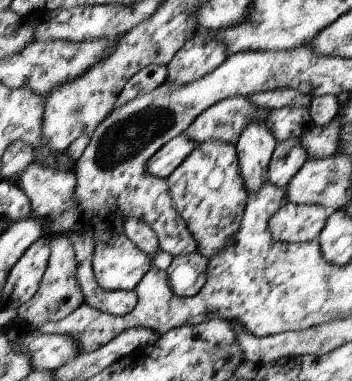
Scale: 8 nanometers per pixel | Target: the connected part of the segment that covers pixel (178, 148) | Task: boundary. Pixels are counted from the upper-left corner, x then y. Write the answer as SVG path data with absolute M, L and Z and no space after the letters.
M187 134L178 135L153 154L147 169L151 175L168 178L196 147L197 143Z

